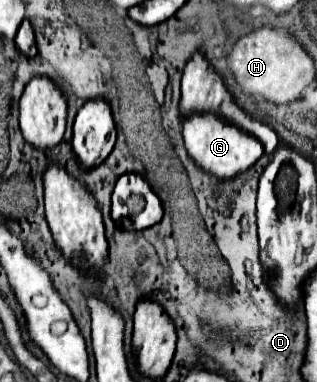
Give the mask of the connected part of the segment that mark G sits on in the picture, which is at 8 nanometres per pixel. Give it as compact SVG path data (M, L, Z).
M194 112L192 116L186 116L184 144L192 160L220 180L232 180L236 174L248 170L264 154L264 146L260 144L260 140L248 136L242 128L222 120L222 116L212 112Z

